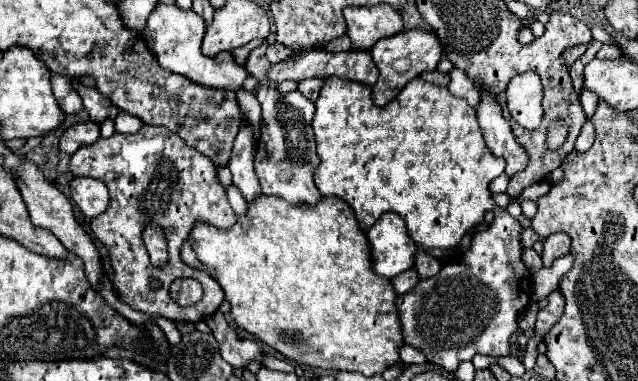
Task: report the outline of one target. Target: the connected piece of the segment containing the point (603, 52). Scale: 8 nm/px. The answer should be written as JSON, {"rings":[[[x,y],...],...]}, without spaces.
{"rings":[[[603,44],[601,50],[597,52],[597,58],[601,58],[601,60],[613,60],[619,54],[621,54],[621,48],[617,44]]]}

